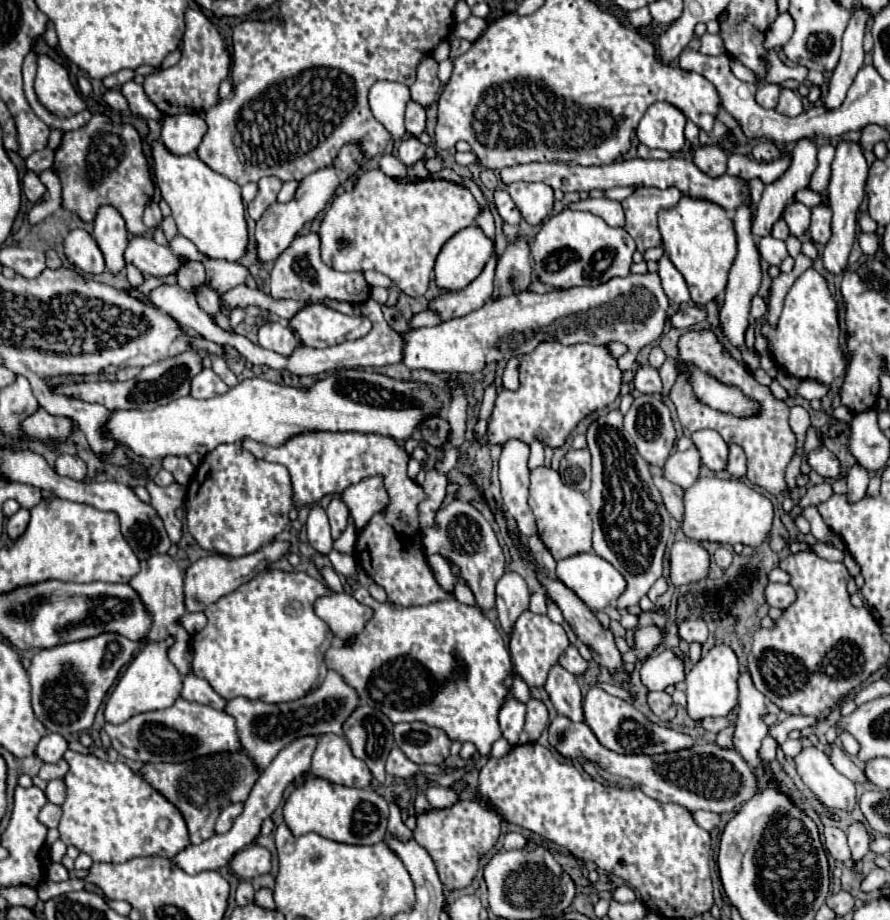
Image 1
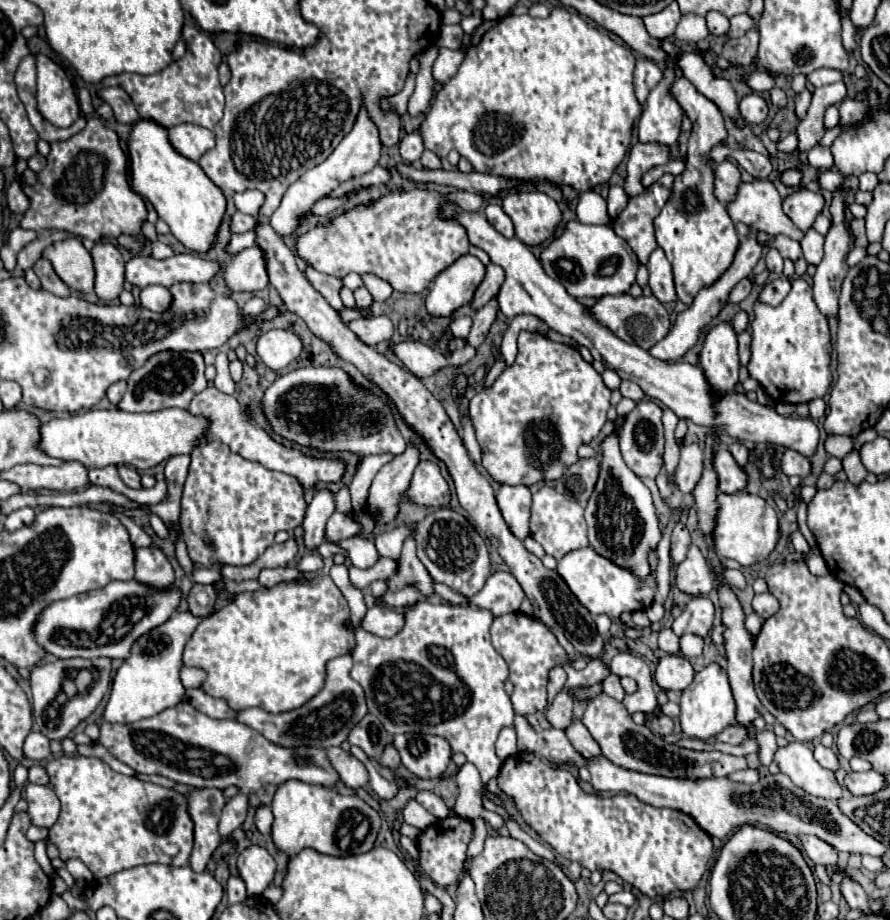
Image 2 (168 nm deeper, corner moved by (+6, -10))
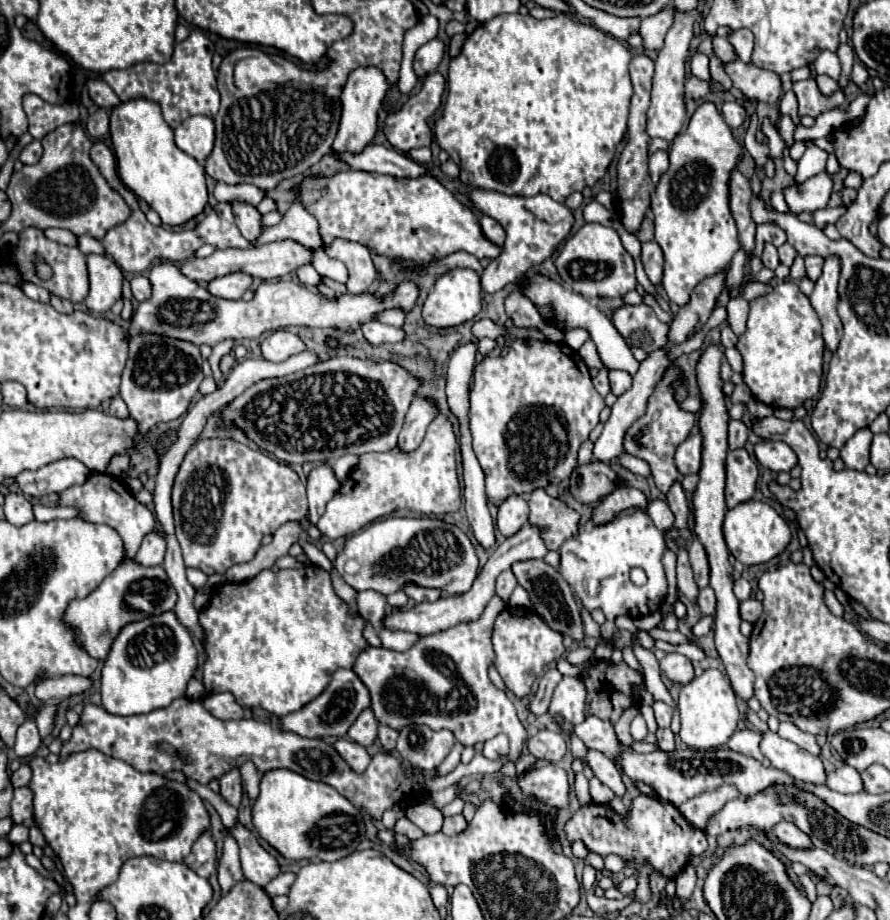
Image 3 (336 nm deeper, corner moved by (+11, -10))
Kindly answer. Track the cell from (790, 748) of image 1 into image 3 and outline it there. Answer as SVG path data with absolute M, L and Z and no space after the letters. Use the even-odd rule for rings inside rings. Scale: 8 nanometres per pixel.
M737 729L729 741L727 741L727 747L731 751L737 751L741 755L747 755L747 757L753 757L757 761L763 761L763 755L759 751L759 743L761 743L761 735L753 729Z

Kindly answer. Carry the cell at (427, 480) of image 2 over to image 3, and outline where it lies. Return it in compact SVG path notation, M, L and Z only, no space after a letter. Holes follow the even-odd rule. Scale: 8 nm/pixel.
M439 415L427 427L423 443L413 453L399 453L399 449L379 455L361 455L357 469L349 473L337 495L327 503L327 511L319 519L319 531L329 537L349 537L397 509L409 509L419 516L439 515L457 511L461 505L461 489L455 473L457 437L447 417Z

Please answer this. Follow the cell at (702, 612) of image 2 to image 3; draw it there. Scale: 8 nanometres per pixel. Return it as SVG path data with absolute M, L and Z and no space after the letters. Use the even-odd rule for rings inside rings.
M705 587L703 591L699 591L697 607L701 609L703 617L713 617L715 615L715 593L711 591L711 587Z

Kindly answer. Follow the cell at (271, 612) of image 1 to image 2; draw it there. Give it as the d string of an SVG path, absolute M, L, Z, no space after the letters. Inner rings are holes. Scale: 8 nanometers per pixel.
M328 575L310 577L300 583L278 583L254 593L240 593L228 605L200 621L184 649L184 665L202 667L208 673L202 689L212 697L224 697L236 711L250 707L260 707L270 713L292 711L302 707L324 687L326 663L356 647L354 631L346 625L348 617L348 603Z

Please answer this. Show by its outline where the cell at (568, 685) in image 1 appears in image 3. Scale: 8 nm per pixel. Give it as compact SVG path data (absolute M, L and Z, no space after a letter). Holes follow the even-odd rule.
M587 749L585 759L583 759L595 773L595 777L605 783L609 789L615 791L615 795L623 795L625 793L625 785L621 781L621 771L615 767L615 763L611 759L607 759L603 753L599 751L591 751Z

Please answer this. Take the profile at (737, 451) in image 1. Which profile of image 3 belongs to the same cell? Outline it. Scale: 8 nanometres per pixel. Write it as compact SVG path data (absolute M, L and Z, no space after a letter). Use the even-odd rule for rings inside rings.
M731 421L729 423L729 449L733 451L733 449L745 447L747 435L749 435L749 429L743 421Z

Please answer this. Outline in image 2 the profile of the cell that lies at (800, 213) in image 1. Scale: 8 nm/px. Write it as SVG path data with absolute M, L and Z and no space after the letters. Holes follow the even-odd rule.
M796 189L786 195L784 199L784 213L794 221L794 225L802 231L808 231L816 219L816 215L822 213L826 205L826 199L822 193L814 193L810 189Z

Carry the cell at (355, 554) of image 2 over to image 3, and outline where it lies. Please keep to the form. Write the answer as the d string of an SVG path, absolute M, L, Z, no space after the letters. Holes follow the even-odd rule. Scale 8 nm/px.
M201 439L185 455L173 485L173 515L175 535L183 549L183 561L187 567L197 567L203 573L225 573L237 563L247 563L255 557L265 535L273 535L283 523L297 521L313 543L321 541L321 531L307 519L307 495L305 485L297 473L261 451L253 451L233 439Z

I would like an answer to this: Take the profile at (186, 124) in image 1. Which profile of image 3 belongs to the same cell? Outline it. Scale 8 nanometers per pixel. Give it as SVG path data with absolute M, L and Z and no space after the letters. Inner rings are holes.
M195 115L175 129L175 145L193 159L197 159L199 163L203 163L211 153L213 141L215 141L213 121L203 115Z

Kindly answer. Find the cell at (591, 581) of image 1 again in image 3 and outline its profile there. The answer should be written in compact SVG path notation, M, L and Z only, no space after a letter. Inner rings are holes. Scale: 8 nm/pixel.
M625 511L623 515L619 515L619 519L615 519L615 523L607 523L603 527L595 527L591 521L583 523L579 529L579 535L575 539L567 539L567 543L563 543L563 547L559 549L559 555L561 555L559 573L571 585L575 597L581 601L585 609L589 611L601 609L609 621L613 621L619 615L627 615L635 619L635 617L655 613L665 599L667 577L661 563L663 551L665 551L665 535L653 525L651 517L643 511ZM633 567L641 567L647 573L647 583L643 587L635 587L629 581L629 571Z

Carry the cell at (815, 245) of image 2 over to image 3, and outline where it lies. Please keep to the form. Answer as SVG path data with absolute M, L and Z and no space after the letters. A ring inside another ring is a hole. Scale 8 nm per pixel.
M807 255L805 257L805 267L807 267L807 277L811 281L817 281L817 277L821 275L821 269L823 269L823 257Z

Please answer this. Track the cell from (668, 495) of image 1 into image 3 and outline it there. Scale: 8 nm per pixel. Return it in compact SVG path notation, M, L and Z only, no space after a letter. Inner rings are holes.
M679 547L677 549L677 587L679 591L695 601L695 595L699 593L699 589L695 587L695 581L693 581L693 571L691 571L691 565L689 565L689 559L687 559L687 549L685 547Z

